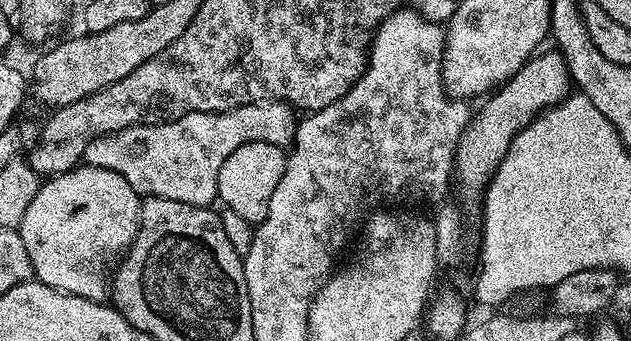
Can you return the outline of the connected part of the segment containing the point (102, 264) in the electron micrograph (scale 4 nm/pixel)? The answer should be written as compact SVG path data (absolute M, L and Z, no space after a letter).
M77 165L71 171L45 178L38 193L34 193L34 201L30 201L18 228L22 245L26 245L30 257L33 276L46 286L65 291L68 295L107 300L113 274L140 231L141 202L141 196L130 189L130 181L118 177L118 173L110 169Z

